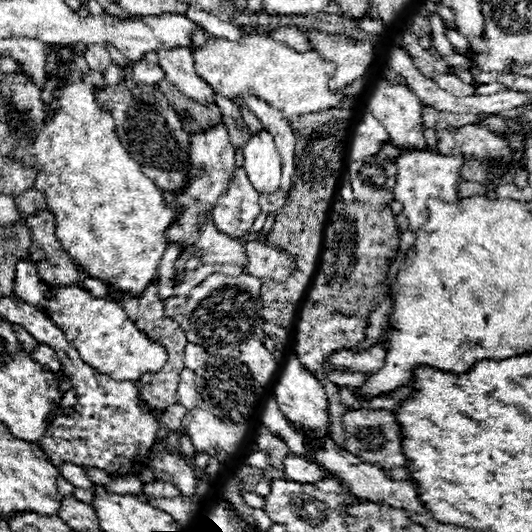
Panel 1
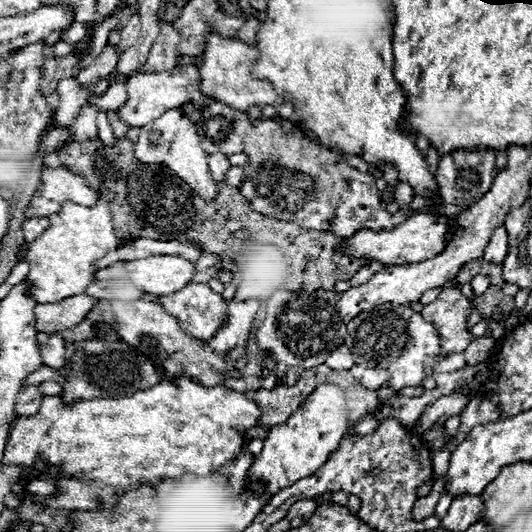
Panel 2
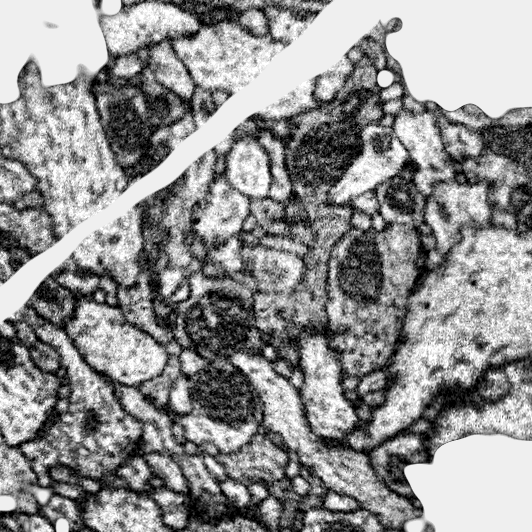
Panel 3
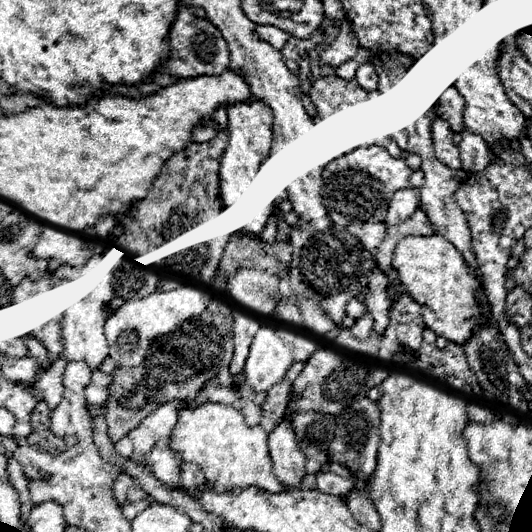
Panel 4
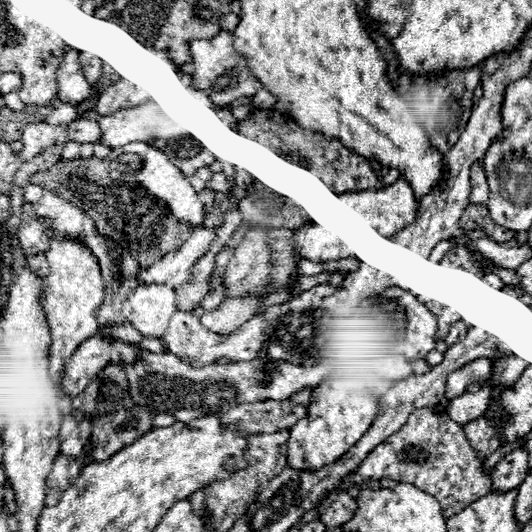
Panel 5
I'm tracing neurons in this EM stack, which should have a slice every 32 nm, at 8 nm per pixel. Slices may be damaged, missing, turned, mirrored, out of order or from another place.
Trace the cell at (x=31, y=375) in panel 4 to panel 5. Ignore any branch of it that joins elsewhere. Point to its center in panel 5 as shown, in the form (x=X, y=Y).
(x=73, y=88)

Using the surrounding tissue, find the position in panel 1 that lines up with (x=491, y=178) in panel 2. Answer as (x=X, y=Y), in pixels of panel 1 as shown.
(x=379, y=462)

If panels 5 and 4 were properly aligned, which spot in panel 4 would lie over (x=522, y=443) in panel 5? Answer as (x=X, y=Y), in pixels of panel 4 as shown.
(x=521, y=114)

